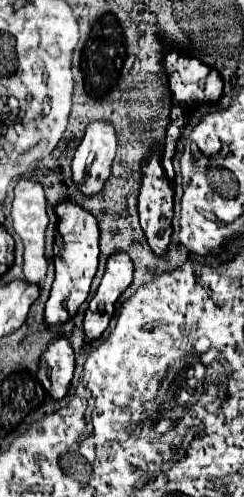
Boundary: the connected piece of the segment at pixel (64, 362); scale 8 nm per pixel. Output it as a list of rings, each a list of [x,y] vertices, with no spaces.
[[[58,336],[40,358],[38,380],[54,400],[60,400],[66,396],[70,388],[72,374],[74,374],[74,348],[66,336]]]

